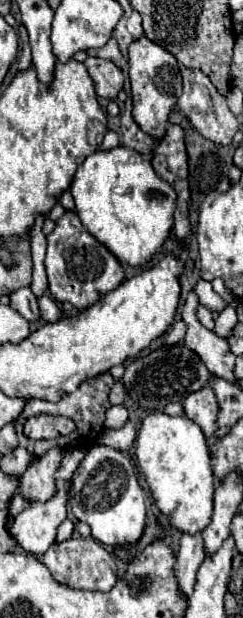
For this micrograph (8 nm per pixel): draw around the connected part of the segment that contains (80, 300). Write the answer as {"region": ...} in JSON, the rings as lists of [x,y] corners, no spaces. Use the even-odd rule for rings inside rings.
{"region":[[[67,211],[57,221],[55,231],[47,235],[45,269],[49,277],[51,297],[59,303],[69,301],[79,309],[91,307],[99,297],[113,291],[123,281],[121,263],[83,227],[83,223],[73,211]]]}

